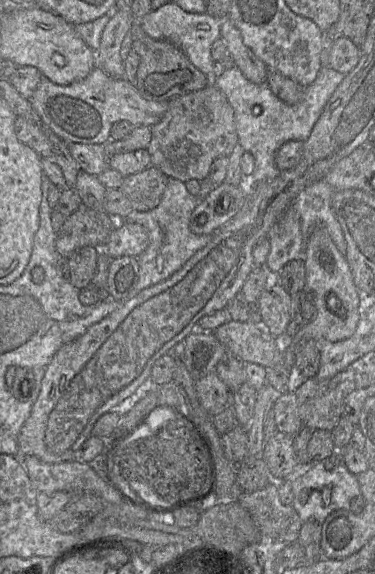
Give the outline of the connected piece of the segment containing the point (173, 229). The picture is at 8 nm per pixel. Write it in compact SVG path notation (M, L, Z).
M168 177L166 189L157 207L148 211L134 210L125 219L121 220L121 222L142 225L147 230L149 238L147 248L137 257L139 280L135 288L129 293L129 298L169 278L180 270L197 251L211 241L213 234L198 235L190 229L191 214L200 201L197 196L192 195L187 190L185 182Z

